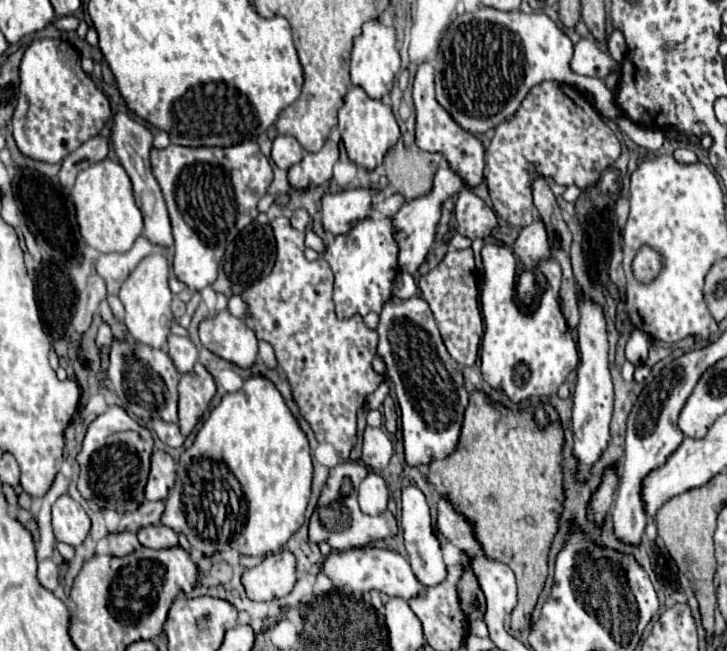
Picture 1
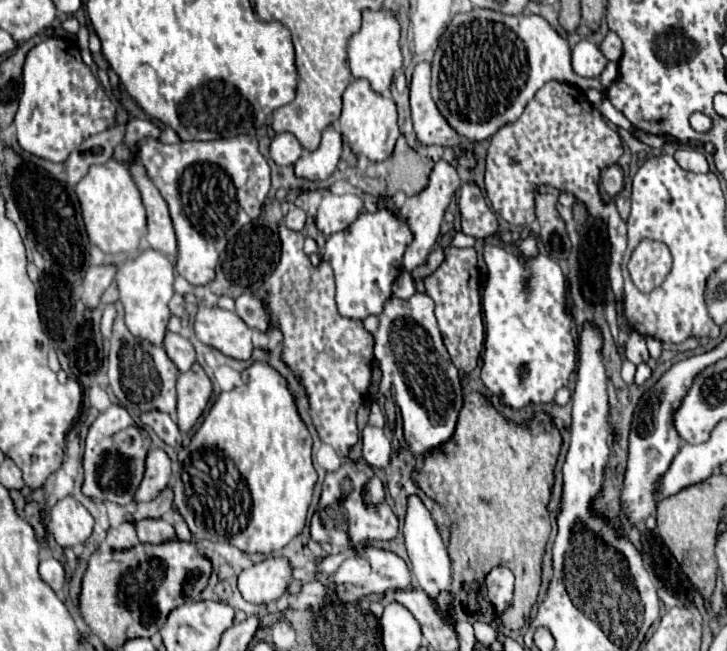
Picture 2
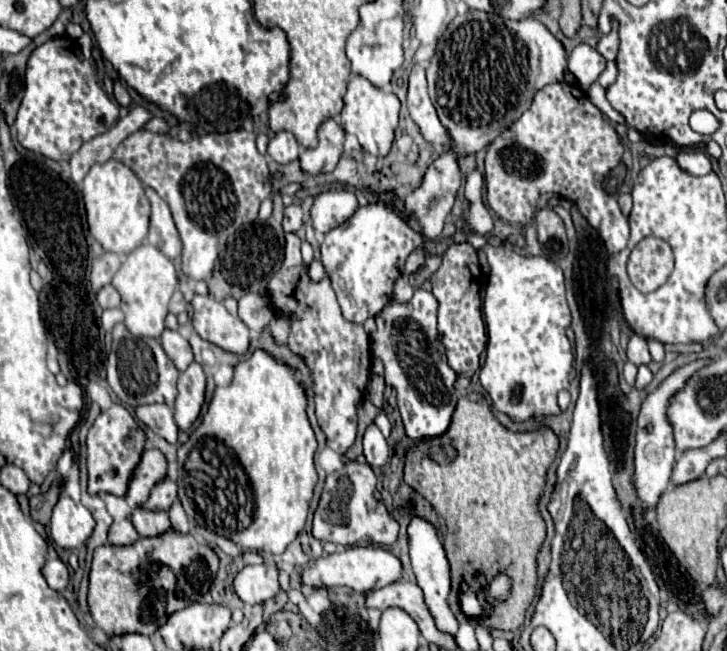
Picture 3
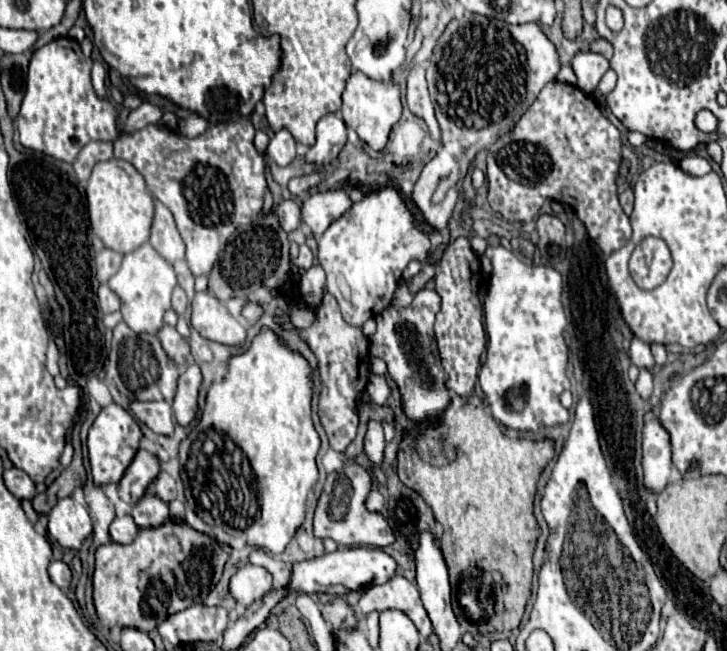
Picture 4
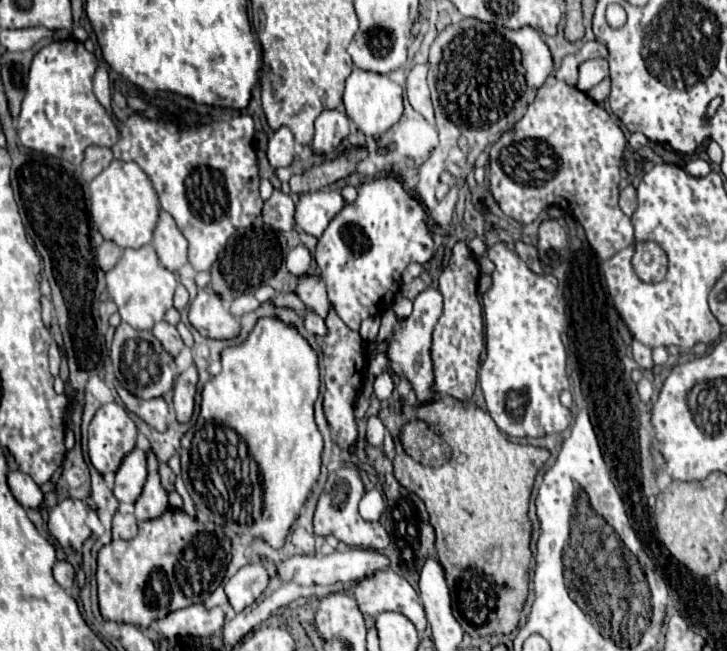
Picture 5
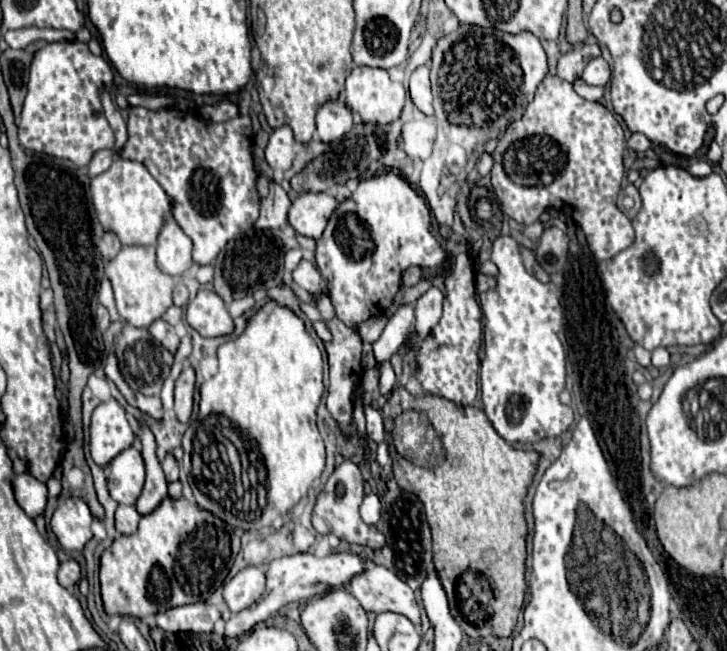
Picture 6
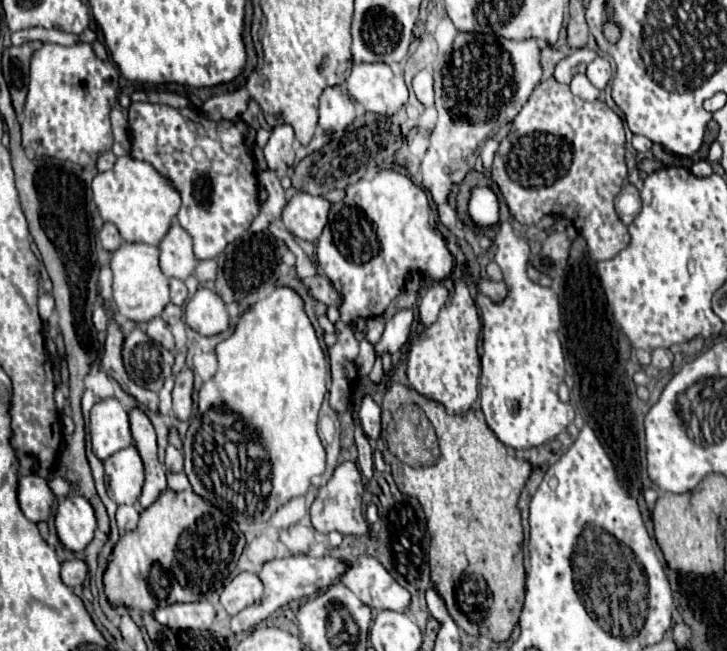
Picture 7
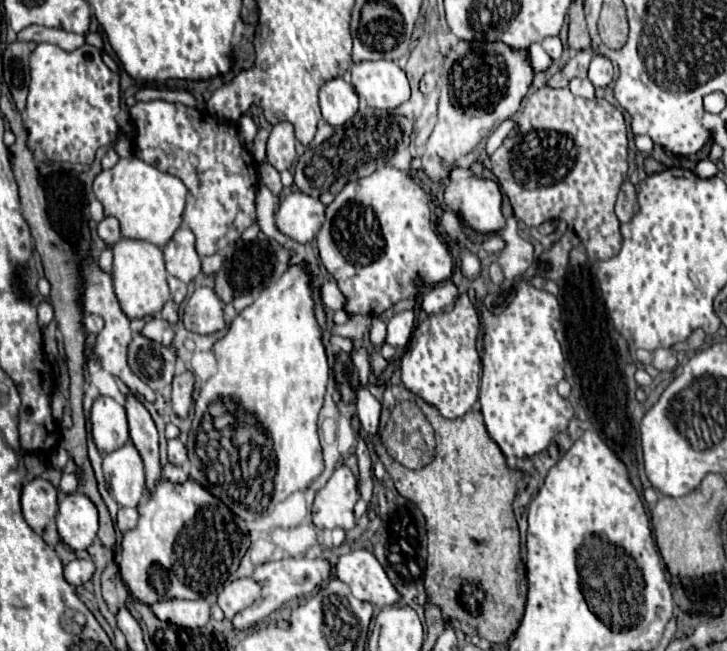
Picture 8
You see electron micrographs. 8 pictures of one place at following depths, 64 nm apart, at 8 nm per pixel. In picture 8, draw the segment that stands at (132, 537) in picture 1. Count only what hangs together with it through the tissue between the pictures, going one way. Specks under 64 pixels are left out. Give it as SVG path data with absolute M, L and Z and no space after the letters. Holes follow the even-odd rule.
M120 508L120 510L118 510L118 520L116 520L116 524L118 524L120 532L126 532L126 530L134 528L136 522L138 522L138 510L136 510L136 508Z

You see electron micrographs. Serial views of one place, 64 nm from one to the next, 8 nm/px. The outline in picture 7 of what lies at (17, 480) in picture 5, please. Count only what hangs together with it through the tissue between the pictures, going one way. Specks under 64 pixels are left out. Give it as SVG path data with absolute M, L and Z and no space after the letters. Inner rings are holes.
M30 474L20 476L18 480L18 502L28 520L46 522L50 518L50 506L54 502L54 496L44 478Z

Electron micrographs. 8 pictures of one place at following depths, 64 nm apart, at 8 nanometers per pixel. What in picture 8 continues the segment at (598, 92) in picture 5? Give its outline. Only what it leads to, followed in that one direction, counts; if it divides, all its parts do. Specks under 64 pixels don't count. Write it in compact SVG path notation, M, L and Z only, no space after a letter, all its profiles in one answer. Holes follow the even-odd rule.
M572 80L570 82L570 90L572 90L572 94L576 94L576 96L582 96L582 98L588 98L588 100L594 100L596 98L596 94L594 94L594 86L592 86L592 82L590 80Z

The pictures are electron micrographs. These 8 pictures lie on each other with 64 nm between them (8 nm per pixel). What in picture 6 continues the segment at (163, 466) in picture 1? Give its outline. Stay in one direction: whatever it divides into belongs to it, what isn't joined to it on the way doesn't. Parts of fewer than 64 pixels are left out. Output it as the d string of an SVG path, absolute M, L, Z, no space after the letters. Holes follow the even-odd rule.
M128 448L110 462L108 488L118 504L134 506L144 486L144 460L140 450Z

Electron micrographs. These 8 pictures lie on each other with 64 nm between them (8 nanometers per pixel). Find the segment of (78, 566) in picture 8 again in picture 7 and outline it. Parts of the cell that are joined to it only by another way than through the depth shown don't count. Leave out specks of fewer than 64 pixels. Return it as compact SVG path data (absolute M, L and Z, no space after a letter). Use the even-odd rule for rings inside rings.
M68 560L62 564L62 572L60 572L60 578L62 582L68 586L68 588L74 588L74 586L82 586L84 578L88 574L88 566L84 560Z

